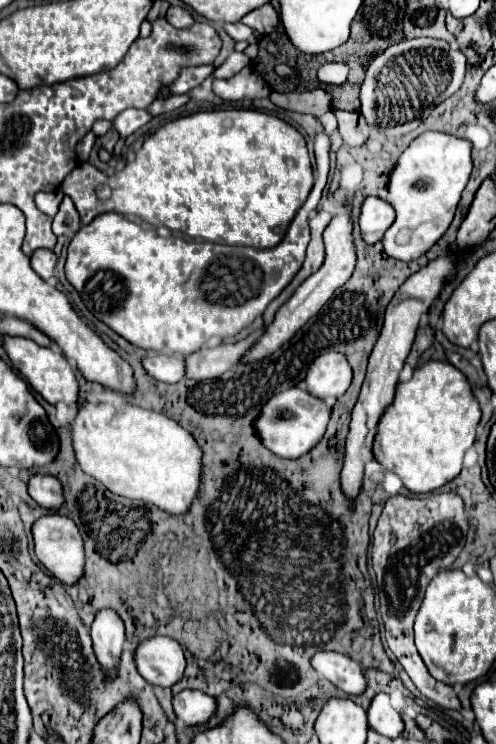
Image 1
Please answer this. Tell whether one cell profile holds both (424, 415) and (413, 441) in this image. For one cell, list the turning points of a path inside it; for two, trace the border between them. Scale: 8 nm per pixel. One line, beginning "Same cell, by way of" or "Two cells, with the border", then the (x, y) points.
Same cell, by way of (425, 425)

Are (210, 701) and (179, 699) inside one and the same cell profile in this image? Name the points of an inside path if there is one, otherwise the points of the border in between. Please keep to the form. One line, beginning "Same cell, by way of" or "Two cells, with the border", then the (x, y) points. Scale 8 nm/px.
Same cell, by way of (195, 703)

